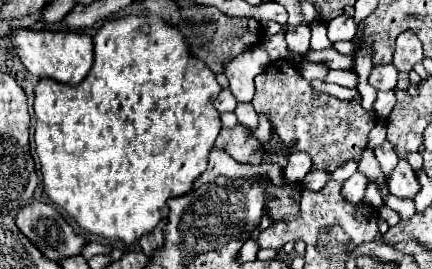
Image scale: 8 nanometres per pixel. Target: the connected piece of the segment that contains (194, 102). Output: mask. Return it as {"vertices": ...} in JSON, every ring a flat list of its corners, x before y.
{"vertices":[[126,16,122,20,106,22,98,34,94,36,94,66,88,72,88,76,78,86,66,86,50,78,42,78,36,86,36,100,34,100,34,112,36,112,36,130,34,130,34,142,36,142,36,154,40,158,40,170,42,170,42,184,48,198,64,208,80,228,86,232,94,232,102,238,110,240,122,240,124,244,136,242,140,236,150,234,154,226,166,218,168,214,168,198,184,196,192,190,194,180,200,178,208,166,208,152,214,146,218,132,220,132,220,112,214,108,214,100,220,94,218,82,214,72,198,58,192,58,186,42,182,40,182,34,170,26,162,24,162,20,142,20,142,16]]}

